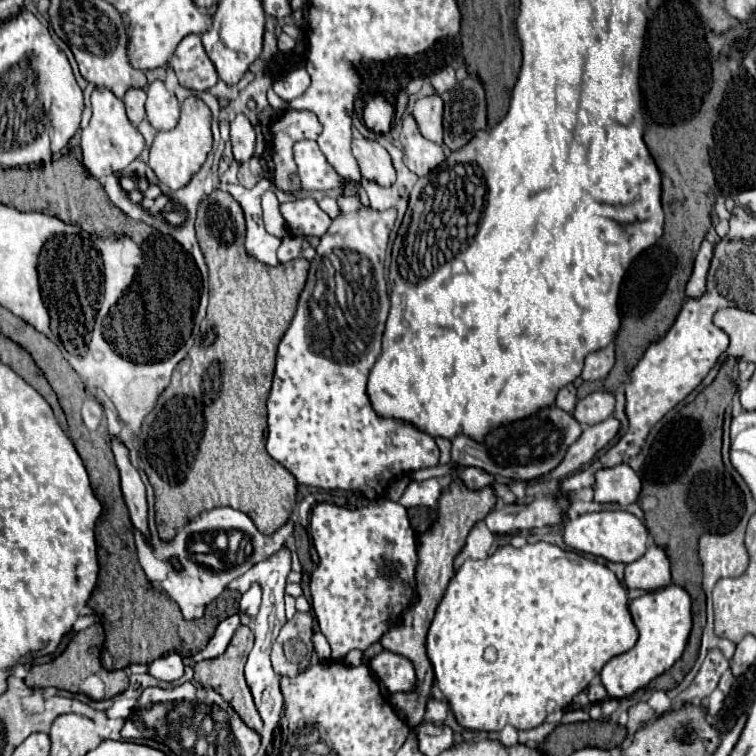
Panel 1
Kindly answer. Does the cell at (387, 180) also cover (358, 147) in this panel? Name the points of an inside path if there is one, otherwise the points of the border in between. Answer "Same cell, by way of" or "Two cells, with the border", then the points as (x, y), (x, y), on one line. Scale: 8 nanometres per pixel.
Same cell, by way of (376, 162)

